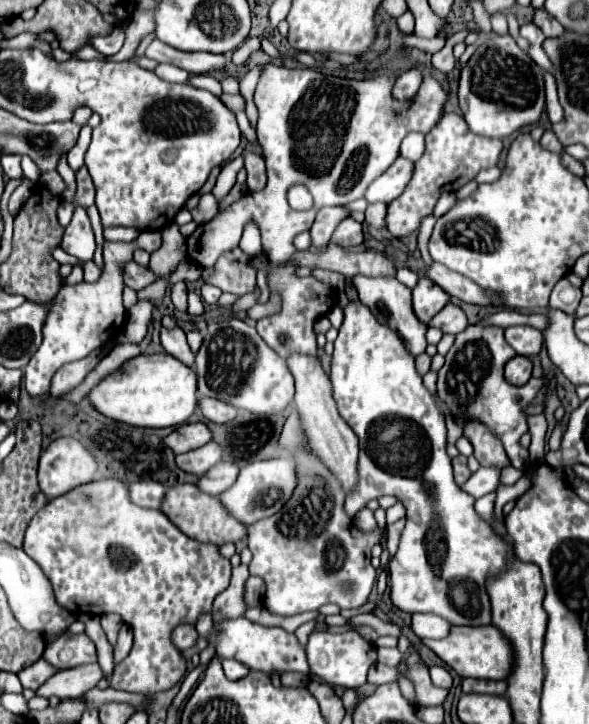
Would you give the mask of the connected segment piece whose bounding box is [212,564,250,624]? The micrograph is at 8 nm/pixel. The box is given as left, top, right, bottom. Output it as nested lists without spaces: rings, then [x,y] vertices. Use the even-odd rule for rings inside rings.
[[[240,564],[238,568],[232,570],[232,582],[230,586],[216,596],[214,600],[214,610],[212,610],[212,620],[222,622],[224,618],[238,618],[246,612],[246,602],[242,598],[244,594],[244,582],[248,580],[248,566]]]

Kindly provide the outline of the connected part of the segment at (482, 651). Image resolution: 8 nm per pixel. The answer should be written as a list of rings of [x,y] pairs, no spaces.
[[[452,626],[448,638],[440,640],[422,640],[438,658],[442,658],[450,668],[456,670],[462,678],[486,678],[486,680],[504,680],[512,670],[512,646],[502,636],[502,632],[488,626]]]

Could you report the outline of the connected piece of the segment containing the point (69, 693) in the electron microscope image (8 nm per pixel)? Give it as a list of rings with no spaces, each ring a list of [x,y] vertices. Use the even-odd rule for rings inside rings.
[[[88,664],[88,666],[76,666],[76,668],[60,670],[60,672],[52,674],[36,690],[36,696],[42,696],[42,698],[56,696],[58,700],[78,698],[78,696],[86,694],[90,688],[94,688],[100,678],[102,678],[102,670],[100,670],[98,664]]]

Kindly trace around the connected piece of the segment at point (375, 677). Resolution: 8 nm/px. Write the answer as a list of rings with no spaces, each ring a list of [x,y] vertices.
[[[376,664],[368,672],[368,682],[374,684],[374,686],[380,686],[384,682],[396,682],[396,680],[398,680],[398,670],[396,668],[388,668],[384,664]]]

